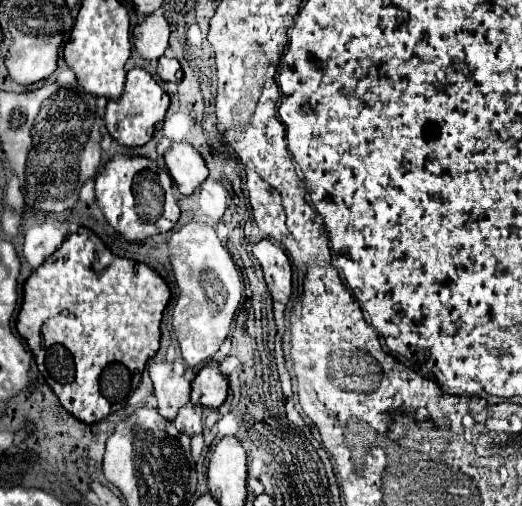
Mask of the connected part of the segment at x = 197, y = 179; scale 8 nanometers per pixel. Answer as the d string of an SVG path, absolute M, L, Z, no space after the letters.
M168 142L164 148L160 144L160 150L164 150L160 160L164 160L180 194L192 194L208 178L206 162L192 144Z

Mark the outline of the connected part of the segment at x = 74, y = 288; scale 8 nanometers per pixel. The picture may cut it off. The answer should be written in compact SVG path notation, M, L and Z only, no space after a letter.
M78 228L74 234L70 234L64 244L42 264L38 266L32 276L26 280L24 284L24 300L22 300L22 308L18 312L18 320L16 320L16 328L18 328L18 334L28 342L32 354L34 354L34 360L36 360L36 366L40 370L40 374L44 376L44 380L48 382L48 386L54 390L54 394L60 398L62 406L72 414L76 416L78 420L86 422L86 424L92 424L92 422L98 422L102 418L106 418L108 414L120 410L124 406L124 402L128 400L130 392L134 388L138 388L140 384L140 376L142 376L142 370L146 366L146 362L158 352L160 348L160 322L162 322L162 312L166 308L170 300L170 290L168 290L168 284L166 280L148 264L144 262L136 262L136 260L130 260L130 258L120 258L116 254L112 254L108 250L108 246L104 244L104 240L100 236L96 236L92 230L88 228Z

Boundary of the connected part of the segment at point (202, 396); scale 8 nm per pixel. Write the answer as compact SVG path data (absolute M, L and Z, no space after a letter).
M208 362L192 382L192 402L200 402L210 408L218 408L226 400L228 382L220 372L218 362Z

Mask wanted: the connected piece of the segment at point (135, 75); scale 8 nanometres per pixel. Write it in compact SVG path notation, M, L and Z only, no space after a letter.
M132 68L126 76L126 86L120 98L108 100L106 106L106 128L114 140L118 140L124 146L142 146L146 144L156 130L162 128L164 114L168 110L170 98L160 88L160 84L142 68Z

